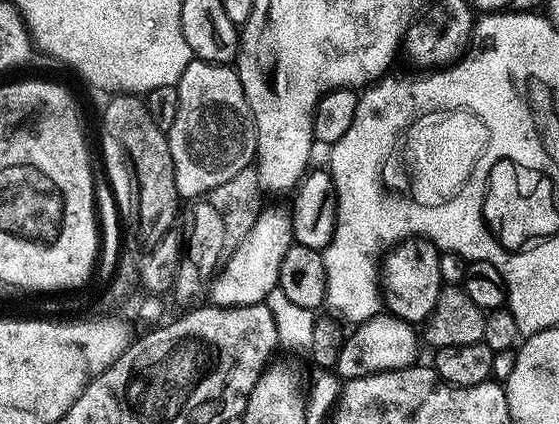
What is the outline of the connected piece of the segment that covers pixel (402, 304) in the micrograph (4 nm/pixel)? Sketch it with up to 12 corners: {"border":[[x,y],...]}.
{"border":[[412,238],[385,260],[385,308],[426,321],[445,286],[441,253]]}

